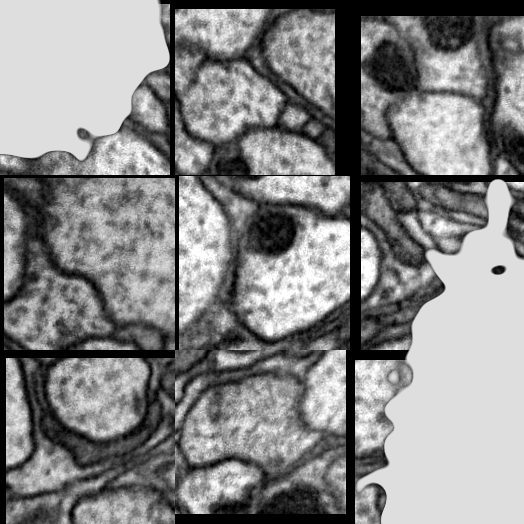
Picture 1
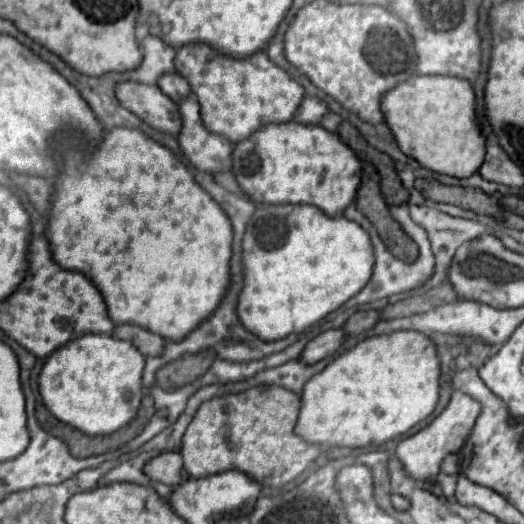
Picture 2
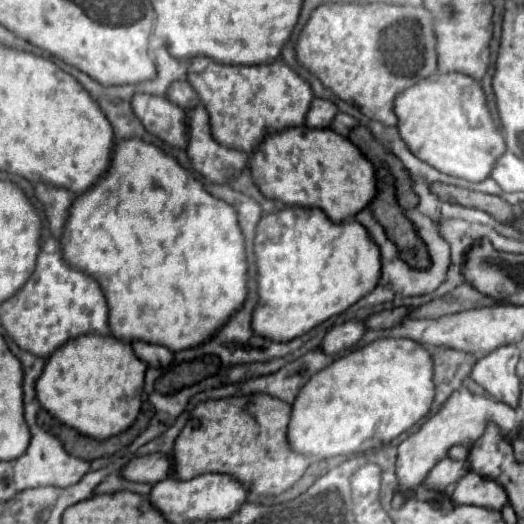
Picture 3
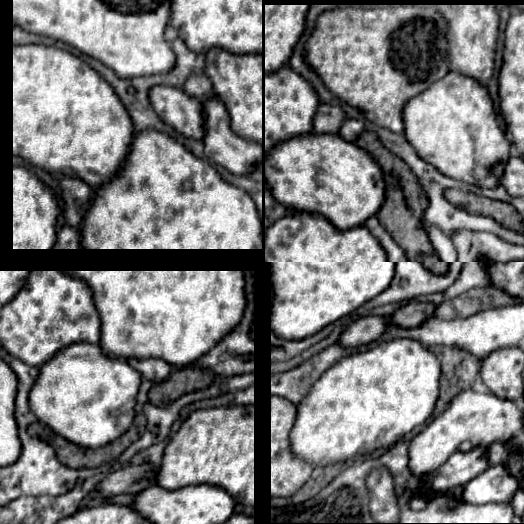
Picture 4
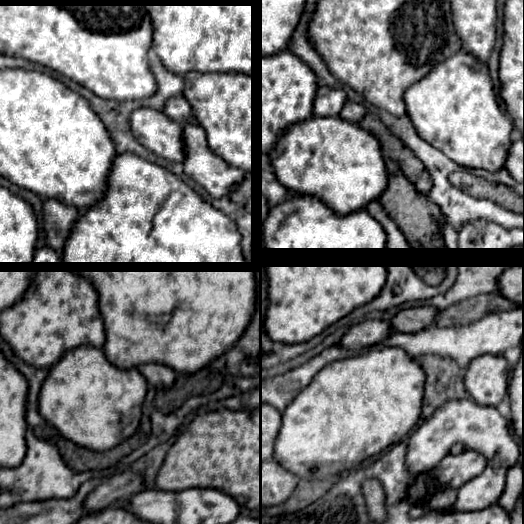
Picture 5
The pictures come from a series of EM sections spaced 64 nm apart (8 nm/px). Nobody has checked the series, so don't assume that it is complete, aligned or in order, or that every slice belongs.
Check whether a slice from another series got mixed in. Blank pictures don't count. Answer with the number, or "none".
none

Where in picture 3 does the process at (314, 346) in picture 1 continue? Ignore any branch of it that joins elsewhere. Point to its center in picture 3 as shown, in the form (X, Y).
(349, 335)

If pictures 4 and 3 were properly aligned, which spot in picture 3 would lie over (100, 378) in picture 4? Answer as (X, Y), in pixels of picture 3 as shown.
(108, 370)

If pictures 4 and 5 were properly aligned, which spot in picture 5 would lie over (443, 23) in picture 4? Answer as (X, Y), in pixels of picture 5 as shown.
(440, 5)

